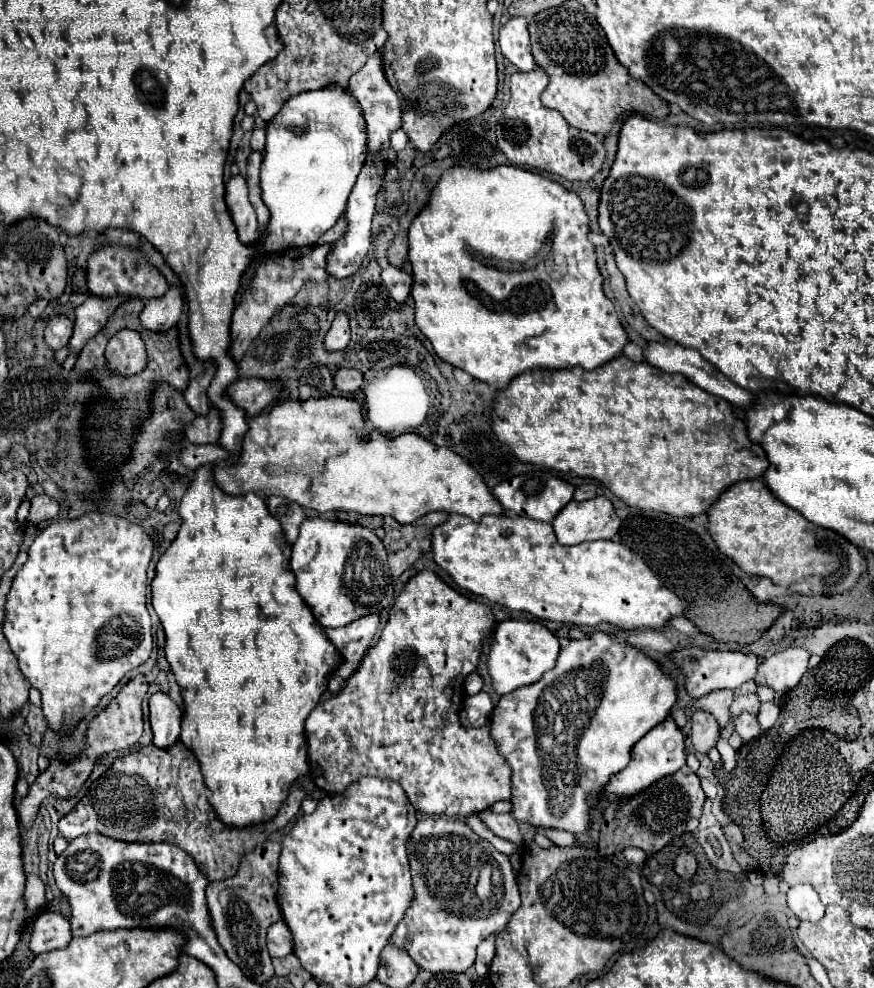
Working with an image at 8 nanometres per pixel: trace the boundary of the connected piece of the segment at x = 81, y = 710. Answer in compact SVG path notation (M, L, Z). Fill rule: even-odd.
M99 511L49 523L29 547L29 559L15 575L11 591L7 593L3 633L13 653L19 657L23 675L41 691L41 707L53 731L75 725L75 721L85 717L125 673L149 659L153 633L145 589L153 547L151 537L141 525Z

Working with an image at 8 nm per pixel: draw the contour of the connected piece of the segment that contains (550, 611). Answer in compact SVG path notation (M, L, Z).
M449 515L449 519L443 525L437 525L437 529L433 529L433 539L431 539L431 549L433 549L433 561L445 569L453 581L461 587L467 589L479 597L485 597L493 603L505 605L507 609L517 609L517 611L527 611L539 619L551 619L551 621L559 621L559 623L573 623L573 625L597 625L601 621L613 623L621 629L661 629L673 615L683 615L687 609L687 603L683 599L679 599L673 591L669 591L659 577L647 567L647 563L635 555L633 551L629 551L625 545L621 543L613 543L613 541L589 541L589 543L581 543L577 547L563 547L557 543L555 533L551 523L541 523L541 521L533 521L527 517L511 517L511 515L483 515L479 523L475 523L469 517L463 515Z

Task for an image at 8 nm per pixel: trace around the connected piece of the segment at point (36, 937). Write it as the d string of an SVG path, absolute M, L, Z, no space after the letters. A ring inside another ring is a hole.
M39 913L33 915L33 933L31 933L31 951L35 955L51 951L51 949L63 949L73 939L69 921L61 913Z

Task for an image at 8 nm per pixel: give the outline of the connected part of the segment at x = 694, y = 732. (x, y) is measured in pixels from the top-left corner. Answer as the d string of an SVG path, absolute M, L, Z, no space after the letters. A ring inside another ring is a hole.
M697 709L691 717L691 741L693 741L693 747L699 751L699 753L709 753L709 749L713 749L719 741L719 723L717 719L707 713L707 711L701 711Z

